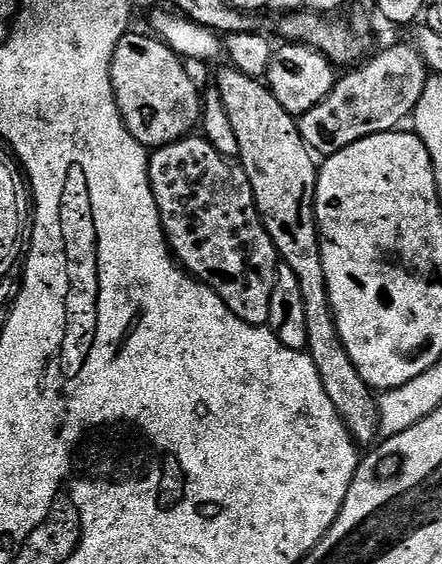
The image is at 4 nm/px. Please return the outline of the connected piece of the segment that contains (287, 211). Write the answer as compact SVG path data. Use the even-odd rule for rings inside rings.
M225 67L217 77L215 88L219 99L223 99L223 111L227 111L231 127L239 139L239 164L247 171L247 179L251 179L251 191L255 195L263 227L267 235L271 235L271 243L275 243L278 258L291 267L291 271L295 271L295 279L299 279L303 307L307 307L309 358L315 367L319 367L319 379L323 379L323 387L353 440L361 447L372 446L379 437L378 394L366 383L363 375L359 375L351 355L347 355L347 347L343 347L339 339L323 275L321 235L317 231L317 212L313 209L318 162L299 131L298 118L283 111L279 99L275 99L264 80Z

